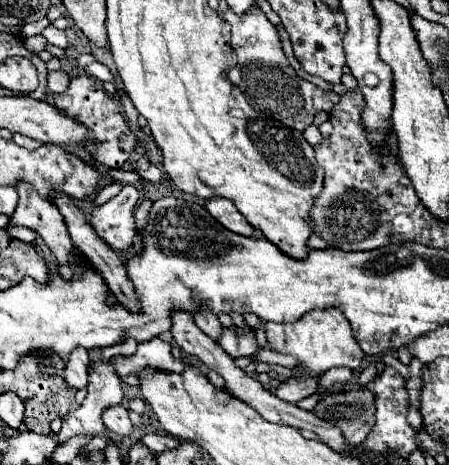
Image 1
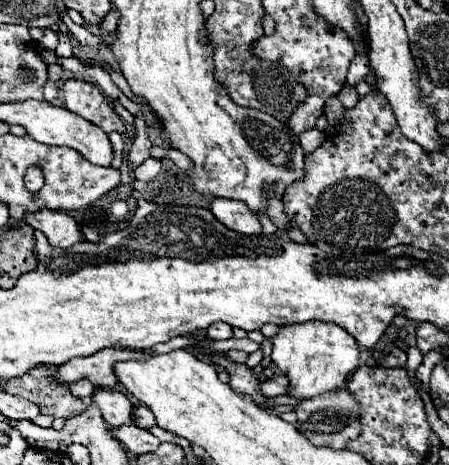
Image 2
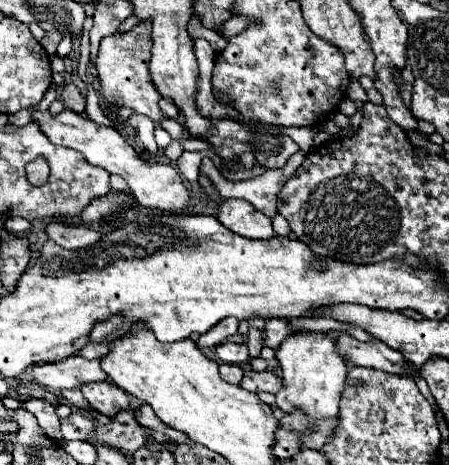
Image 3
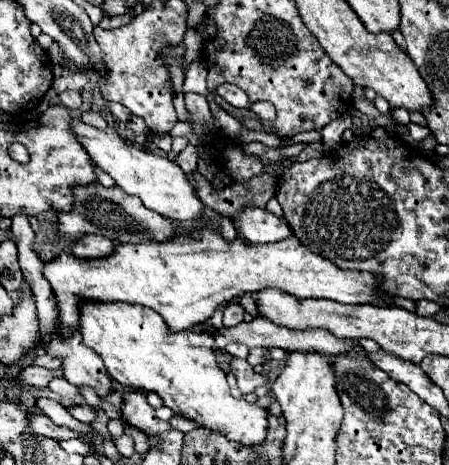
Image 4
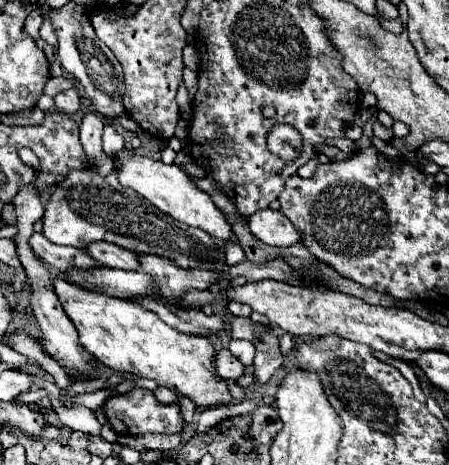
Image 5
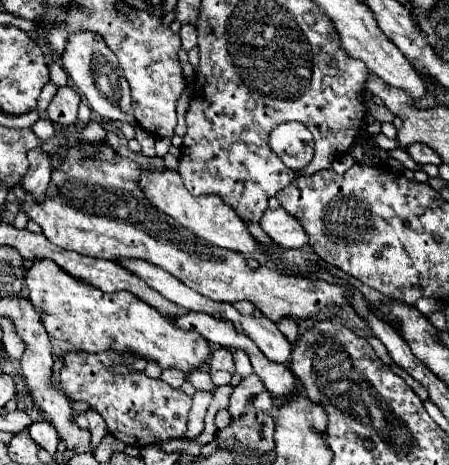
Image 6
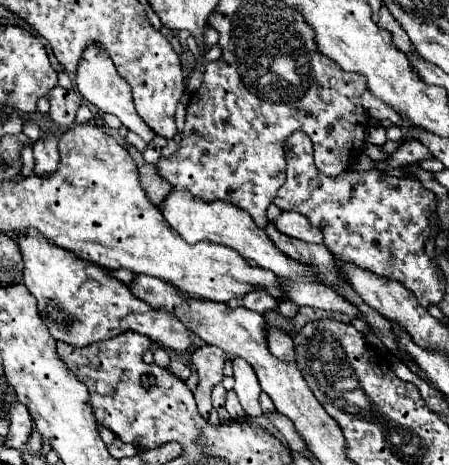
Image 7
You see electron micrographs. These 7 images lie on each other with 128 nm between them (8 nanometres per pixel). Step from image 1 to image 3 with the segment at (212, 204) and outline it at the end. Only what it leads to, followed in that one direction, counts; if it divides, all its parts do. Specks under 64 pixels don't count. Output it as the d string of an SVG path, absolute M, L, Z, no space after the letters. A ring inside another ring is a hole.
M228 198L220 202L216 218L232 232L246 238L272 238L272 220L258 212L250 202Z

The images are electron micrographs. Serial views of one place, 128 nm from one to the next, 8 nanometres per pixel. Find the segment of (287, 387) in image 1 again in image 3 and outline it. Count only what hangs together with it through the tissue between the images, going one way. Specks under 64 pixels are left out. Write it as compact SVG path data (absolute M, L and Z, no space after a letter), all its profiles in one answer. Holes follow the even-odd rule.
M246 370L240 386L246 388L246 390L252 390L252 392L270 392L270 394L276 394L278 388L282 386L282 380L276 374L272 374L272 372Z

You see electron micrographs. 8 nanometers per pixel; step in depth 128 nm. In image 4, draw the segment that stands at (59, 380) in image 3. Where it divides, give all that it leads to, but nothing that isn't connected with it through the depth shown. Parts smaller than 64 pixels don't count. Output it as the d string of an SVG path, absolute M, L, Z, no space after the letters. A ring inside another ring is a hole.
M28 366L26 370L20 372L20 382L24 386L34 386L34 388L46 388L50 384L52 378L64 378L62 368L58 370L48 370L48 368L40 368L40 366Z

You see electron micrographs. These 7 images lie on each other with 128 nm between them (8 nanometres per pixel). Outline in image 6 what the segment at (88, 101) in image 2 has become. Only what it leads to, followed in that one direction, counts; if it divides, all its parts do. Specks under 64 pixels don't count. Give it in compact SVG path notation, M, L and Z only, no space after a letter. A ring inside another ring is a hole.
M70 86L58 88L56 96L52 98L52 102L46 110L48 118L60 126L70 126L76 122L78 104L80 104L80 96L74 88L70 88Z

